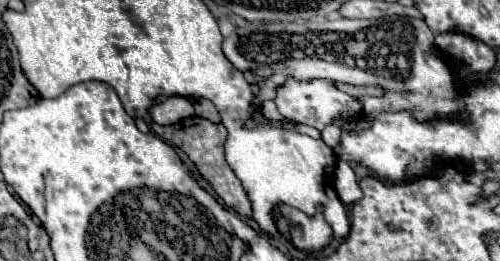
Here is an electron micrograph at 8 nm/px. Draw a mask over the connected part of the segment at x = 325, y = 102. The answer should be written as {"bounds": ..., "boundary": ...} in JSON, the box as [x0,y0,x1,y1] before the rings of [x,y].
{"bounds":[274,77,362,129],"boundary":[[[288,77],[288,81],[278,89],[278,95],[274,101],[286,119],[292,119],[296,123],[306,123],[306,125],[316,127],[316,129],[324,129],[326,125],[330,125],[332,119],[338,119],[340,115],[356,115],[362,111],[360,99],[338,91],[334,87],[334,83],[328,79],[296,81],[296,79]]]}

